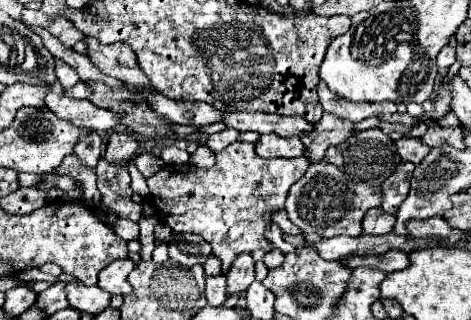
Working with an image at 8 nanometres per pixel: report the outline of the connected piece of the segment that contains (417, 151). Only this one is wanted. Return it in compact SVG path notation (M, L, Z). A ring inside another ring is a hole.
M401 138L395 144L397 144L397 152L399 152L401 160L413 162L413 164L419 164L427 156L427 152L431 150L419 138Z

